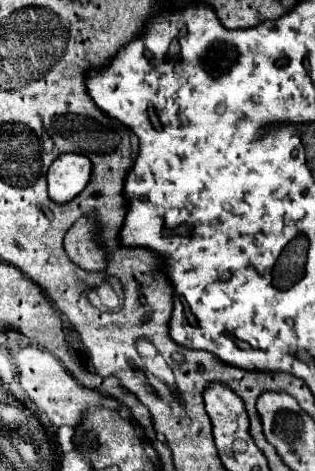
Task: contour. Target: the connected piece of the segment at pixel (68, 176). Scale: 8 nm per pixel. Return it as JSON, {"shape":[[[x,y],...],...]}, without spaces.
{"shape":[[[75,153],[59,155],[49,167],[49,197],[57,203],[67,203],[79,195],[91,177],[91,163],[87,157],[77,157]]]}

